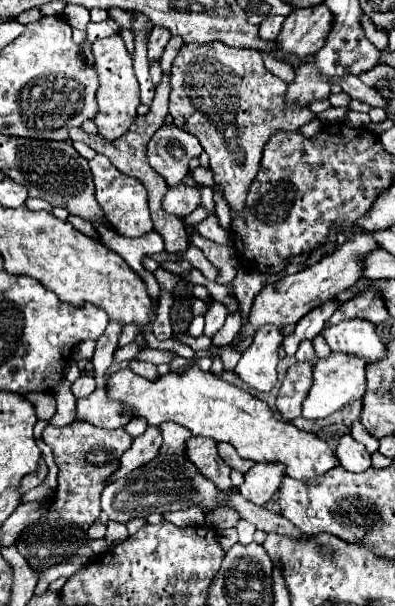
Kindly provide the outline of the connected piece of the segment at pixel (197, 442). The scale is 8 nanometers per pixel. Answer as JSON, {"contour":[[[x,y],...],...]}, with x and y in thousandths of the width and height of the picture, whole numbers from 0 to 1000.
{"contour":[[[516,719],[476,723],[471,726],[471,752],[557,809],[572,812],[572,809],[587,805],[587,795],[582,795],[587,772],[552,752],[547,726],[532,726],[532,723],[516,723]]]}

